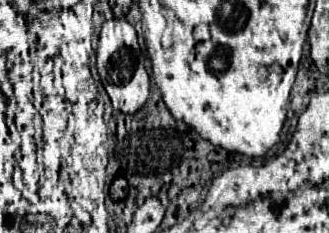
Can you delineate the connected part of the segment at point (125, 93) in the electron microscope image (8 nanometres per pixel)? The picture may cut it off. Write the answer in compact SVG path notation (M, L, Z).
M113 18L103 22L97 44L97 72L105 86L113 108L123 114L135 114L149 98L149 74L145 68L145 56L141 52L137 32L125 18Z

